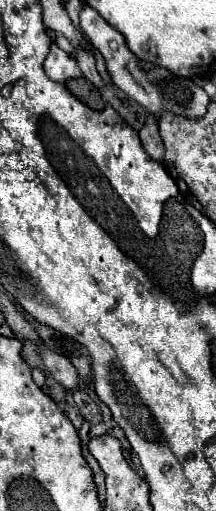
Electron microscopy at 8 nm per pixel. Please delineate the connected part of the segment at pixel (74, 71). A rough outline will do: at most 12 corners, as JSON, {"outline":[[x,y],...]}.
{"outline":[[52,43],[44,61],[50,79],[66,83],[82,77],[72,55]]}

